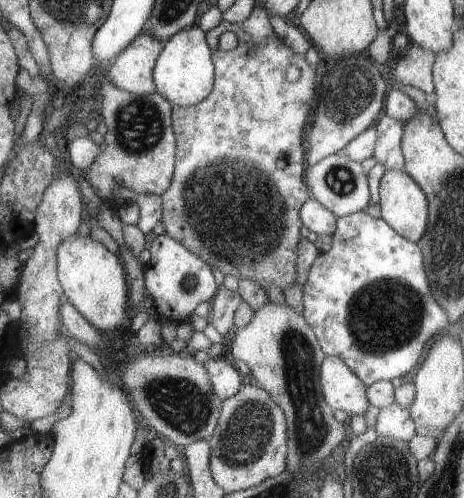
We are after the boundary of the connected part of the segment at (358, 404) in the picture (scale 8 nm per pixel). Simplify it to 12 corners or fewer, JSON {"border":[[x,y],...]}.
{"border":[[338,356],[321,375],[326,403],[368,412],[368,387]]}

